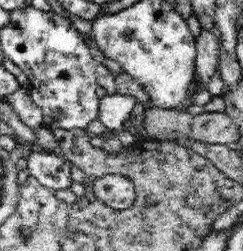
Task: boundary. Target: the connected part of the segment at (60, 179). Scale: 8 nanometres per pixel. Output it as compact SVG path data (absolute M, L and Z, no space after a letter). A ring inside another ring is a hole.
M30 148L27 153L27 169L44 187L48 189L68 189L71 187L70 169L73 163L62 156L39 149Z

